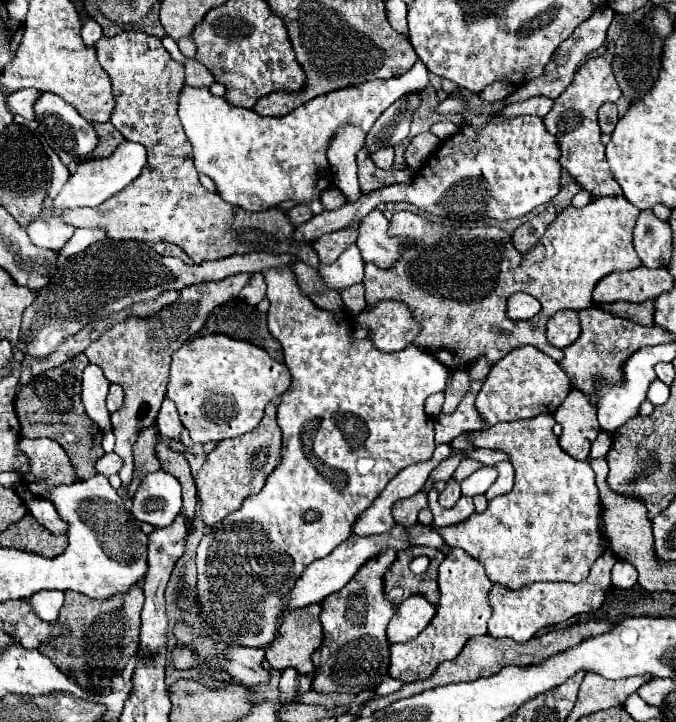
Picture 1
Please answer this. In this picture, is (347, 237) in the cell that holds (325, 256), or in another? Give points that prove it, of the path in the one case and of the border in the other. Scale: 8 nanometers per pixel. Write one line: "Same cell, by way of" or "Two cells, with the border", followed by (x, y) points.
Same cell, by way of (327, 257)

